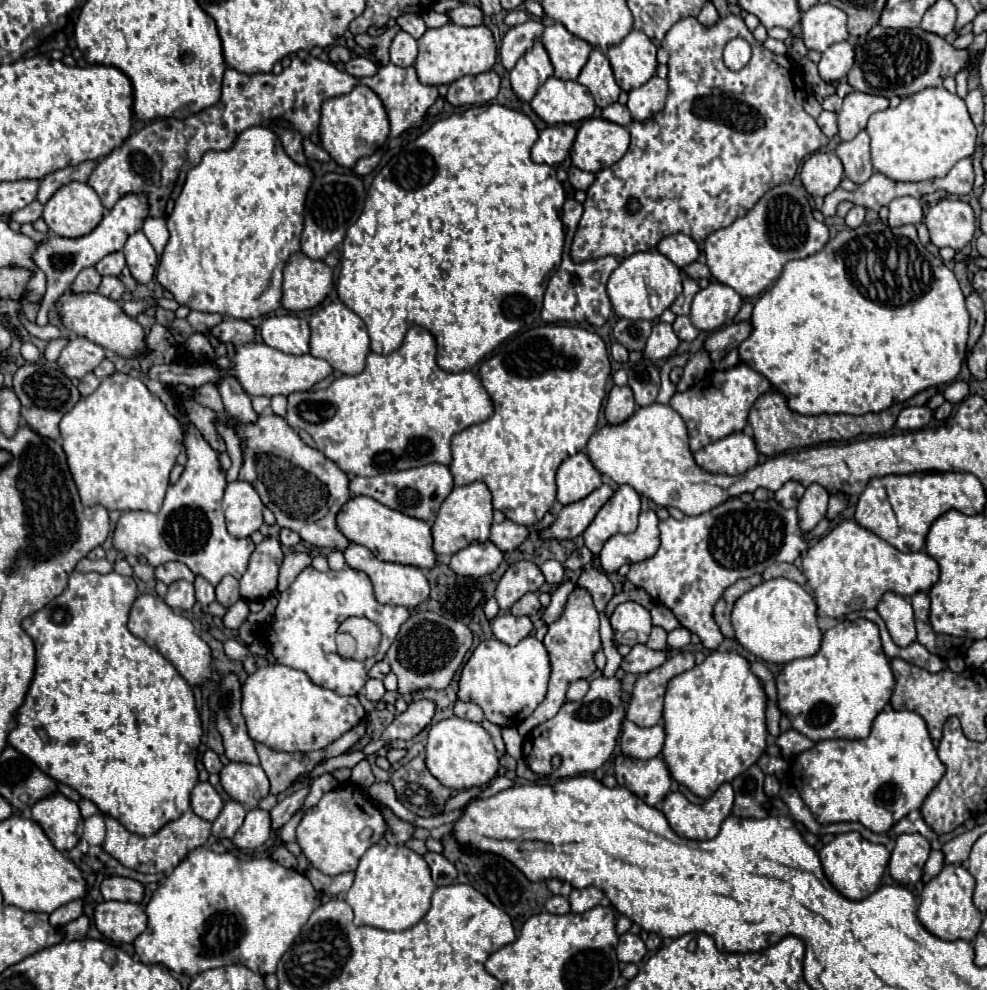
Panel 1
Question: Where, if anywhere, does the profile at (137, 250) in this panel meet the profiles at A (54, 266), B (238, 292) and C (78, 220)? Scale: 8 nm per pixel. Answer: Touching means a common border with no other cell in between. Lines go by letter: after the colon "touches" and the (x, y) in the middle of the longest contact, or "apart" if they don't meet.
A: touches (129, 237)
B: touches (156, 268)
C: apart

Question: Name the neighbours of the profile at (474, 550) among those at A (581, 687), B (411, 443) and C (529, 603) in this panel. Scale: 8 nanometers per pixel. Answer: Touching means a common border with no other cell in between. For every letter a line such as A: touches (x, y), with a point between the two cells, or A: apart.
A: apart
B: apart
C: apart

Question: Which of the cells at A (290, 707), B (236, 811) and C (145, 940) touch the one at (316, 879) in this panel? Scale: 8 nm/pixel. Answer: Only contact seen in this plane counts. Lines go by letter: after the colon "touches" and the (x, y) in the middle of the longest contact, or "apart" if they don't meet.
A: apart
B: apart
C: touches (313, 885)

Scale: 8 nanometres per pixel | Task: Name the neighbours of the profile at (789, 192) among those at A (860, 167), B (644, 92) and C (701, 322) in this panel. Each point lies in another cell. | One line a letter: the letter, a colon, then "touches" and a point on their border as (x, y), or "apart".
A: apart
B: apart
C: touches (730, 287)

